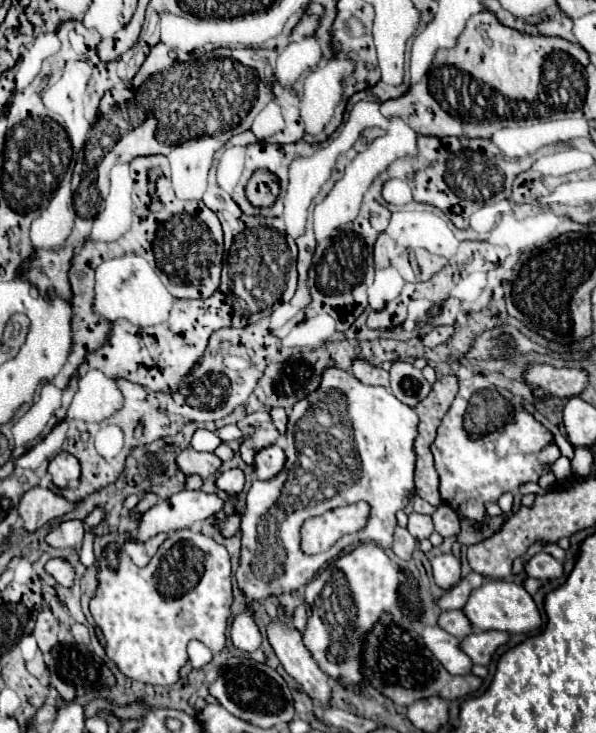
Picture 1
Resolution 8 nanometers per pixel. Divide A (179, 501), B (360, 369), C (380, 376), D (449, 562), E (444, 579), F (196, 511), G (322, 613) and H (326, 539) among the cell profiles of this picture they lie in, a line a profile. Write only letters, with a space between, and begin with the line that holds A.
A F
B C
D E
G
H

